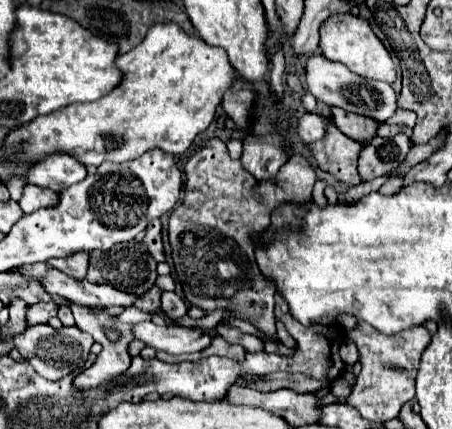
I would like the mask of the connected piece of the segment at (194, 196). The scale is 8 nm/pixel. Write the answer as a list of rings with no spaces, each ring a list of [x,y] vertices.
[[[212,138],[188,158],[184,172],[184,200],[170,214],[168,238],[174,270],[186,300],[206,314],[228,310],[234,318],[246,320],[258,328],[266,342],[280,342],[274,318],[276,290],[270,280],[262,278],[256,266],[250,234],[270,226],[270,212],[276,206],[284,202],[306,204],[312,200],[312,186],[316,182],[314,166],[304,156],[294,154],[292,160],[282,166],[274,182],[262,182],[256,186],[256,192],[252,192],[254,178],[242,168],[240,160],[228,156],[226,142]]]

